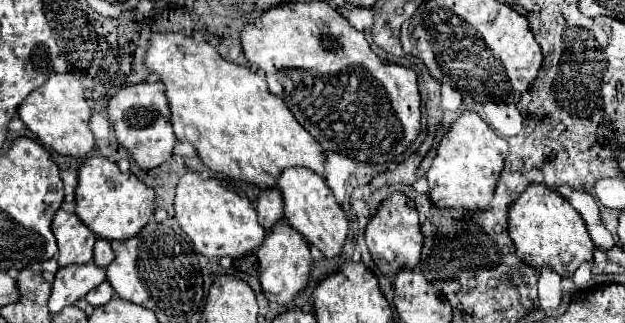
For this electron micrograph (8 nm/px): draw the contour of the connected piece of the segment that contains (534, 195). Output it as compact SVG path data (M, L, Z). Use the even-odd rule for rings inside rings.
M543 184L529 186L521 198L509 208L509 236L515 242L517 256L533 268L551 268L567 278L583 262L593 262L595 244L587 232L581 214L553 188Z

